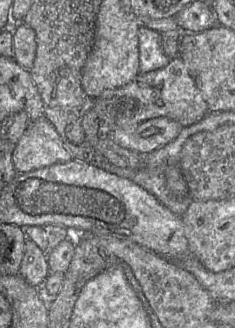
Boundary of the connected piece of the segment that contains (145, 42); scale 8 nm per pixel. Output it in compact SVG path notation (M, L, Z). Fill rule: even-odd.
M141 25L138 30L139 73L147 73L168 65L170 58L161 45L161 34Z

